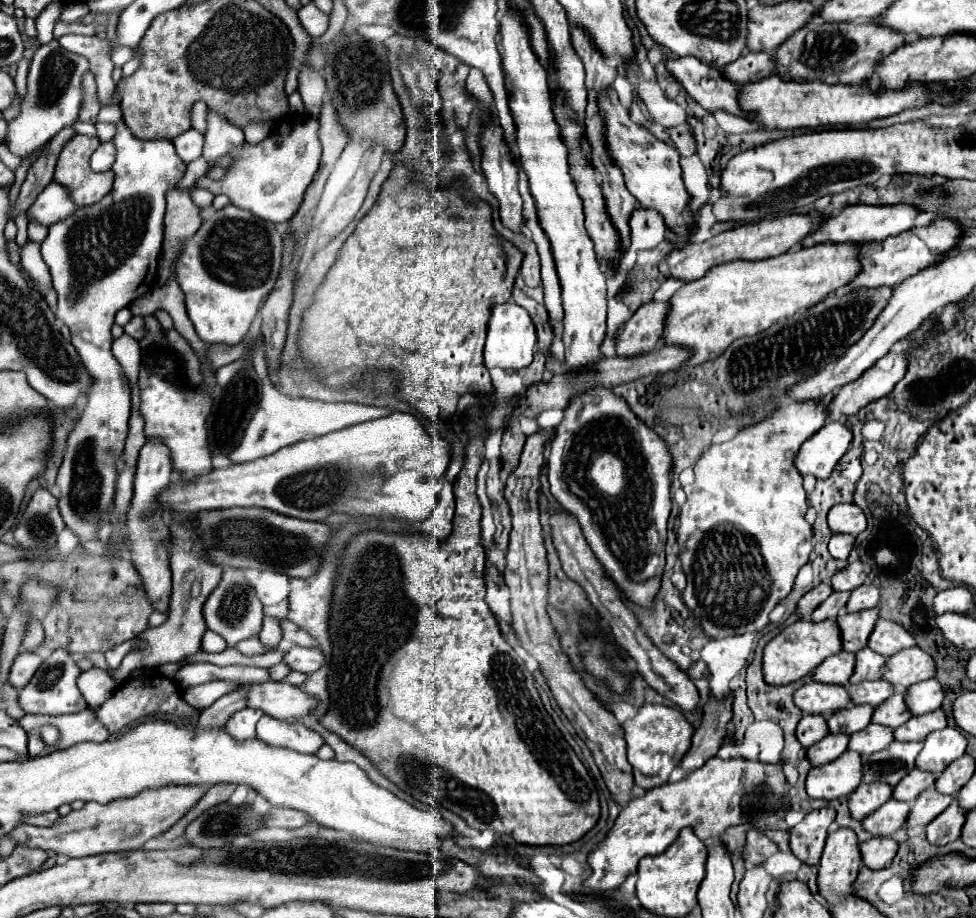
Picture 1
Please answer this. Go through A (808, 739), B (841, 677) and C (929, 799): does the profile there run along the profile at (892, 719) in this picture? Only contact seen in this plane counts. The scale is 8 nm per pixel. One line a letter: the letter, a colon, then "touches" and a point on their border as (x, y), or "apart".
A: apart
B: apart
C: apart

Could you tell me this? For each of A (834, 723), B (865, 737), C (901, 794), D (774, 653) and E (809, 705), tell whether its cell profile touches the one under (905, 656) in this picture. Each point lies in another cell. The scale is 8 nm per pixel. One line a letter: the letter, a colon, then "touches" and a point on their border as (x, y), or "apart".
A: apart
B: apart
C: apart
D: apart
E: apart

